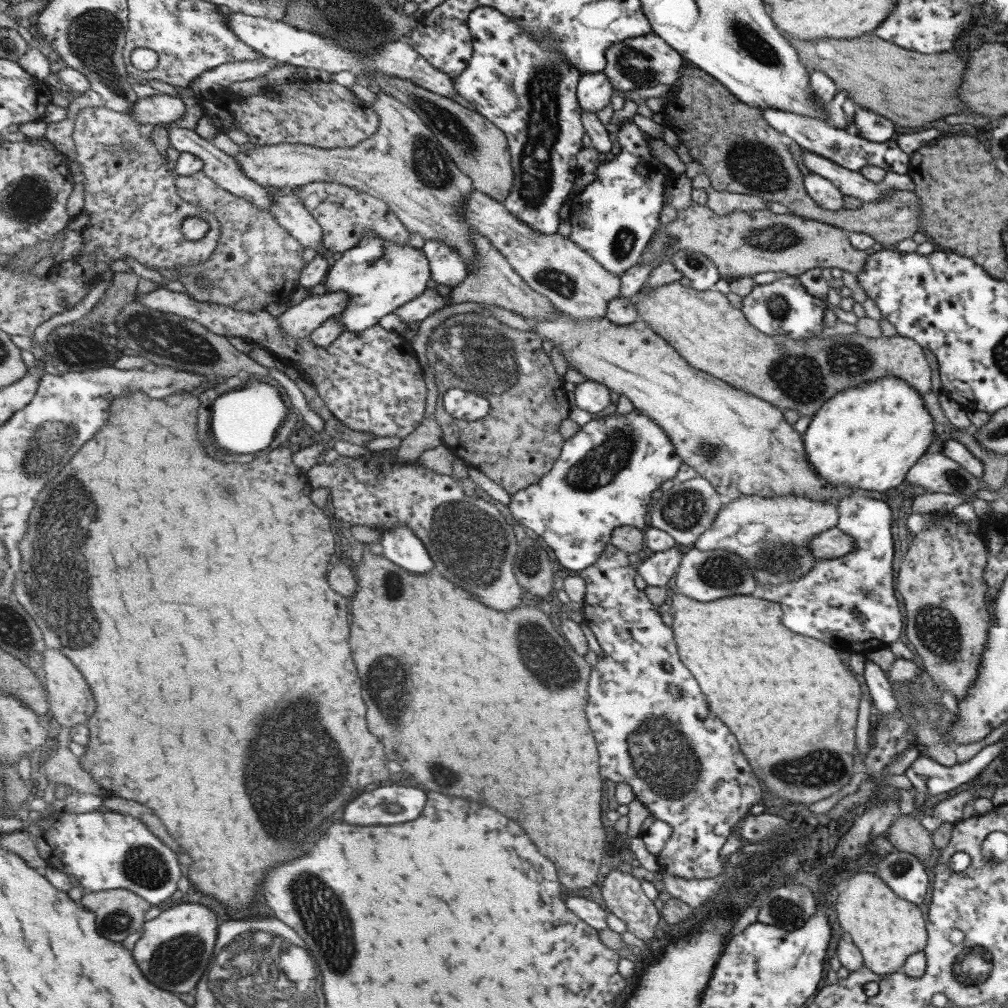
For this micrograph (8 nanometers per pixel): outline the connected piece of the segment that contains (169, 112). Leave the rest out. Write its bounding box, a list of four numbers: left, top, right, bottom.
[130,93,187,125]

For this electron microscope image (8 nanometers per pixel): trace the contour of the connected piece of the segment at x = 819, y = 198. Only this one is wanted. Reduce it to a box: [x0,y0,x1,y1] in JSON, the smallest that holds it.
[802,172,843,211]

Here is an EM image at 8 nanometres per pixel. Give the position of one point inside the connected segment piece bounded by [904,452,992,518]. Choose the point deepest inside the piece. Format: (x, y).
(934, 472)

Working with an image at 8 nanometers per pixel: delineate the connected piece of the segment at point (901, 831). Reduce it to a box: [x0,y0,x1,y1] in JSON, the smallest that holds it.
[884,814,934,864]

